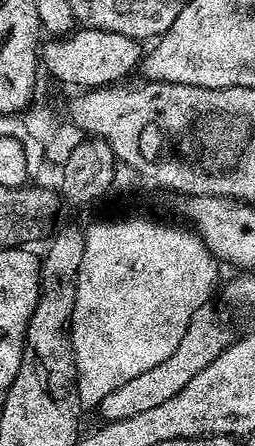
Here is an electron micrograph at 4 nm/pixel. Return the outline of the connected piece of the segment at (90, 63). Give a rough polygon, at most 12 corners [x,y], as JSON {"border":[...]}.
{"border":[[78,27],[40,49],[77,90],[124,81],[143,48],[130,36]]}

